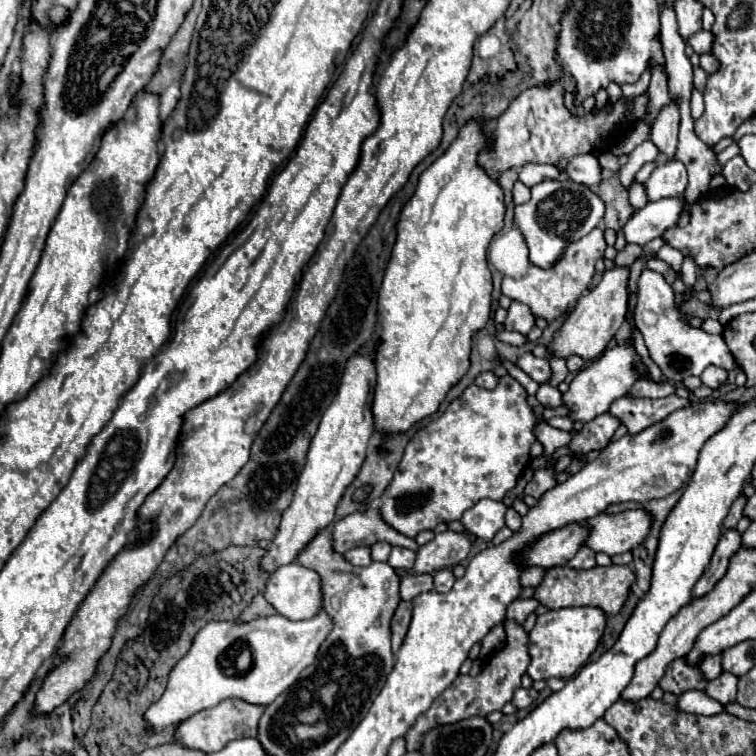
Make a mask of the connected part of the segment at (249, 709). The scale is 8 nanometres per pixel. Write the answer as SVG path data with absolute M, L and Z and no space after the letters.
M225 699L217 707L199 711L191 715L177 727L177 741L191 749L201 749L205 753L221 751L227 743L243 737L257 737L257 723L263 715L265 707L253 707L253 703L245 703L243 699Z

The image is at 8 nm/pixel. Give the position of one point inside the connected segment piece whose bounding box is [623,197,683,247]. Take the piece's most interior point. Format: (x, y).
(655, 218)

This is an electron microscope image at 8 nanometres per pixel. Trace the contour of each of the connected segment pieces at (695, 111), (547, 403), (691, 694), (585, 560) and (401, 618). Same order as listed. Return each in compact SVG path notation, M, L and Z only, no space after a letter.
M697 89L691 93L691 115L693 119L699 119L703 115L703 95Z
M543 383L535 397L543 407L551 407L551 409L563 407L563 393L557 387L553 387L551 383Z
M685 691L685 695L679 697L677 707L681 711L695 713L695 715L719 715L725 711L725 705L705 695L705 691Z
M579 551L567 565L573 569L591 569L591 567L595 567L595 553L593 551Z
M401 601L395 615L393 615L393 621L391 621L391 633L393 633L393 653L397 653L399 645L403 643L405 639L405 633L409 629L409 623L411 623L411 603L409 601Z

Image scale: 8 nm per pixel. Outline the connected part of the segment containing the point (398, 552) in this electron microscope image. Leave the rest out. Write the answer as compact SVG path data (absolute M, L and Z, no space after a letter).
M393 547L393 549L391 549L391 557L389 557L387 563L389 563L393 569L409 569L409 567L413 567L415 557L417 557L417 553L411 551L411 549Z

